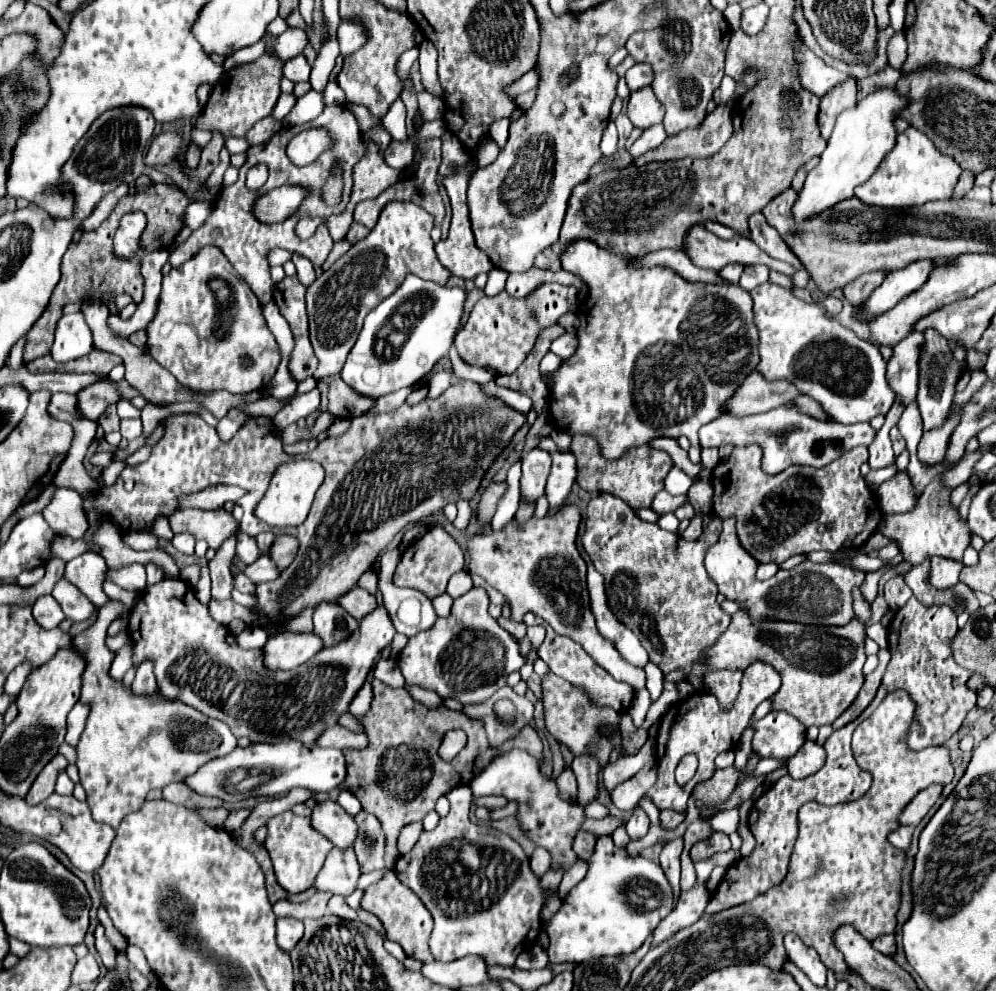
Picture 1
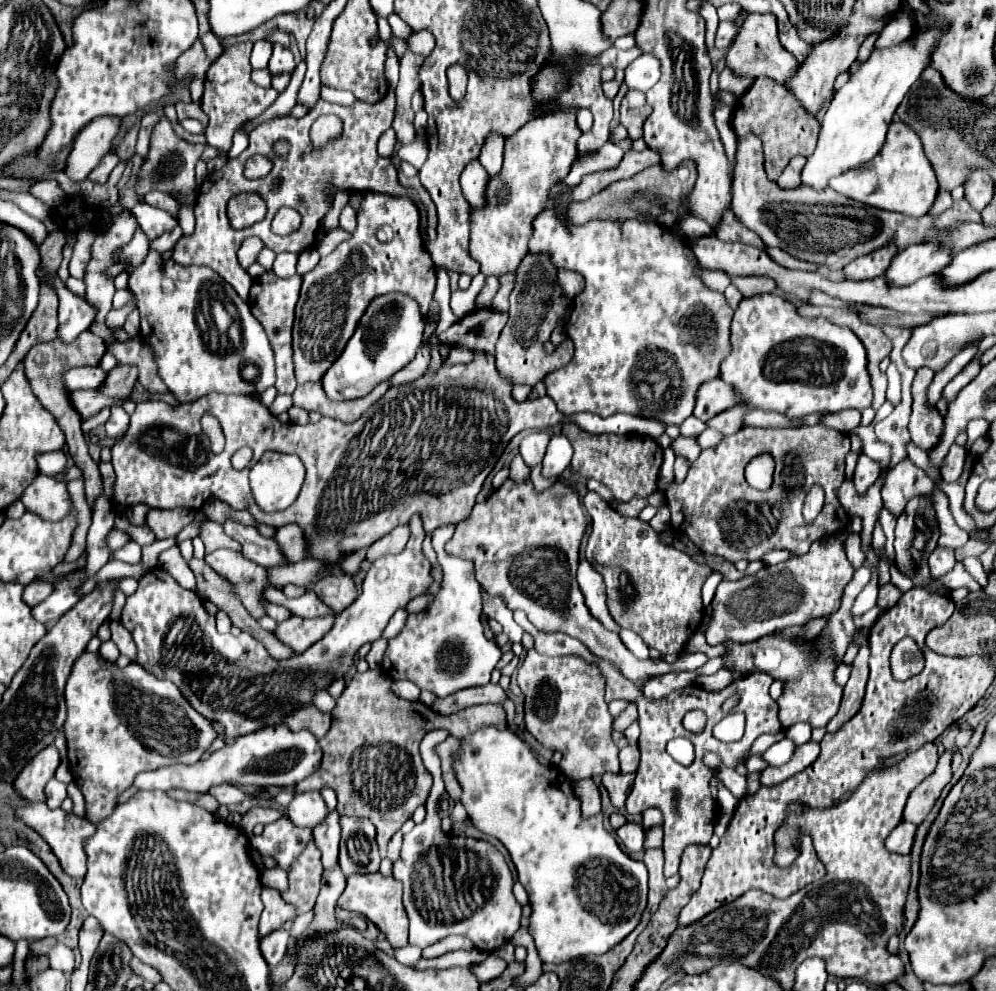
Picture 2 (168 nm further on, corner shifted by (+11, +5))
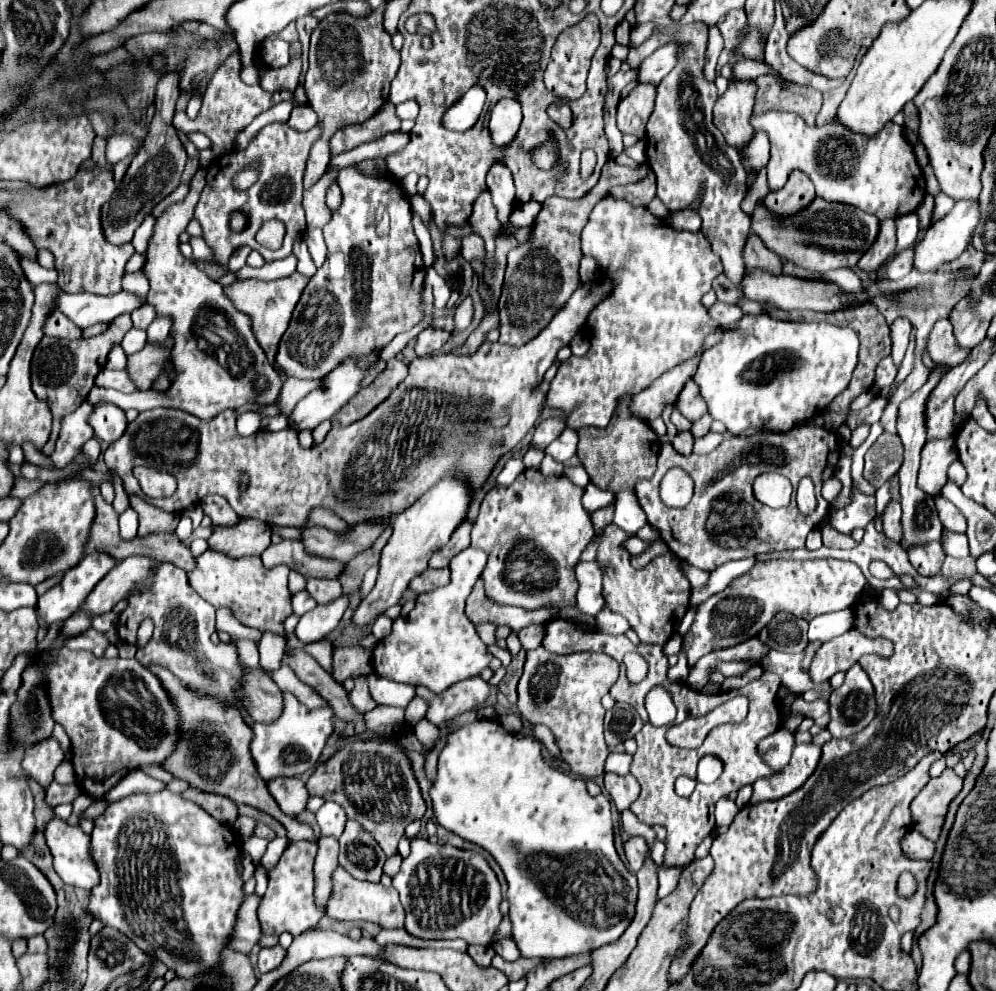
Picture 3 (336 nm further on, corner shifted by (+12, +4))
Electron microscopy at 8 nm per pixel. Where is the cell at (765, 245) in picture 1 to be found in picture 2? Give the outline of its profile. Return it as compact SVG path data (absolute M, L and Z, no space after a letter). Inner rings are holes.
M765 248L765 252L767 252L779 266L783 266L783 268L791 268L791 270L807 270L807 272L817 270L817 264L797 260L797 258L793 258L791 254L787 254L787 252L781 250L781 248Z

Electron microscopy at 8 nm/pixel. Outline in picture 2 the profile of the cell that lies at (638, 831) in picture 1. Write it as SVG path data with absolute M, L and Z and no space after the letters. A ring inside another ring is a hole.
M627 820L621 828L615 830L617 838L621 840L621 844L627 848L627 852L639 852L643 848L643 828L639 822L633 822L633 820Z

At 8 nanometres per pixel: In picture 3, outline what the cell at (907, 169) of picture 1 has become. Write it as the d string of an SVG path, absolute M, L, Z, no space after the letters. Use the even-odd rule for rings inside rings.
M788 111L752 113L750 123L754 129L764 129L770 137L772 149L766 167L770 193L782 189L790 173L798 169L812 179L818 197L860 207L878 219L898 219L912 213L926 193L926 181L916 163L912 145L902 135L904 127L892 121L874 137L854 133L838 119L822 127L810 127L802 117Z

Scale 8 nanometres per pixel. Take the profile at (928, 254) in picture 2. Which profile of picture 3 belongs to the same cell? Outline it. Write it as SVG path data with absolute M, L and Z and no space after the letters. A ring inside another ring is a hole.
M956 201L952 211L946 217L942 217L940 221L936 221L930 227L930 231L926 233L924 241L916 247L914 267L922 273L928 273L928 271L936 271L938 267L942 267L944 263L952 261L952 259L956 259L962 251L966 251L978 221L980 221L980 205L976 201Z

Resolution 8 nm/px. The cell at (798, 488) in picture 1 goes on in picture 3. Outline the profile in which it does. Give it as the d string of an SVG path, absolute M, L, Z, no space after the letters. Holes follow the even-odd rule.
M800 425L794 427L788 435L780 433L756 433L750 437L730 437L724 439L712 453L708 455L680 455L672 445L661 445L658 457L658 469L652 479L636 483L636 497L640 507L644 509L648 523L658 529L664 543L670 551L704 571L712 571L732 559L746 559L760 553L784 551L784 549L800 549L804 547L806 535L828 515L828 503L820 495L820 487L824 483L826 471L834 471L840 457L840 441L832 431L824 431L824 427ZM670 467L682 467L694 479L694 495L692 501L684 509L670 509L658 497L658 485ZM762 473L780 473L788 477L798 487L798 481L804 475L816 483L816 509L808 515L802 515L796 507L796 501L788 507L770 509L760 503L752 493L752 483Z

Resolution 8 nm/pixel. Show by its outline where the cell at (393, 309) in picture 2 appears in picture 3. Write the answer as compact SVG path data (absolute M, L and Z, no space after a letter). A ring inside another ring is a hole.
M344 361L340 367L336 367L326 379L324 379L324 383L318 387L318 389L314 389L314 391L310 391L304 399L300 399L298 401L298 405L294 407L294 411L288 415L288 421L290 421L290 427L292 429L296 429L296 431L304 431L304 429L314 429L316 425L320 425L322 421L326 421L326 419L332 419L358 391L360 391L360 381L362 381L362 377L368 373L370 369L360 369L358 365L356 365L356 361Z

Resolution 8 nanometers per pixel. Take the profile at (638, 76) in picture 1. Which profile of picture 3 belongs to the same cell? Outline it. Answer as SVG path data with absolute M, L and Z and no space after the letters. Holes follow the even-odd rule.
M670 43L654 51L650 57L646 57L640 65L640 83L660 83L674 67L678 57L678 45Z

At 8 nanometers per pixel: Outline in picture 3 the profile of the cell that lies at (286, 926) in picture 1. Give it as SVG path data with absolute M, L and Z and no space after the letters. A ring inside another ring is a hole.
M280 945L260 949L260 955L258 955L258 969L260 969L260 973L274 971L284 961L284 957L286 957L286 949L282 949Z

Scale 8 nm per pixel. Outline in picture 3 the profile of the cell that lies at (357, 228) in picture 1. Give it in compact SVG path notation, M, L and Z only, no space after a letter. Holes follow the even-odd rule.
M334 181L334 183L328 187L328 193L326 193L326 203L328 203L330 211L336 211L336 207L340 205L340 199L342 199L342 193L340 193L338 183Z

